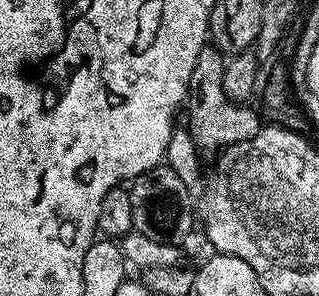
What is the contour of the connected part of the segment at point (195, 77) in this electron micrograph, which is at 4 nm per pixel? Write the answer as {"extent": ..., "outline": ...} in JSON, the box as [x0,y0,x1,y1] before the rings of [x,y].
{"extent":[187,45,263,152],"outline":[[[206,45],[199,53],[199,61],[195,61],[195,69],[191,72],[187,111],[189,107],[189,124],[187,130],[202,152],[220,152],[222,149],[254,139],[260,133],[263,120],[252,106],[236,103],[227,97],[223,89],[223,73],[227,59],[216,47]]]}

